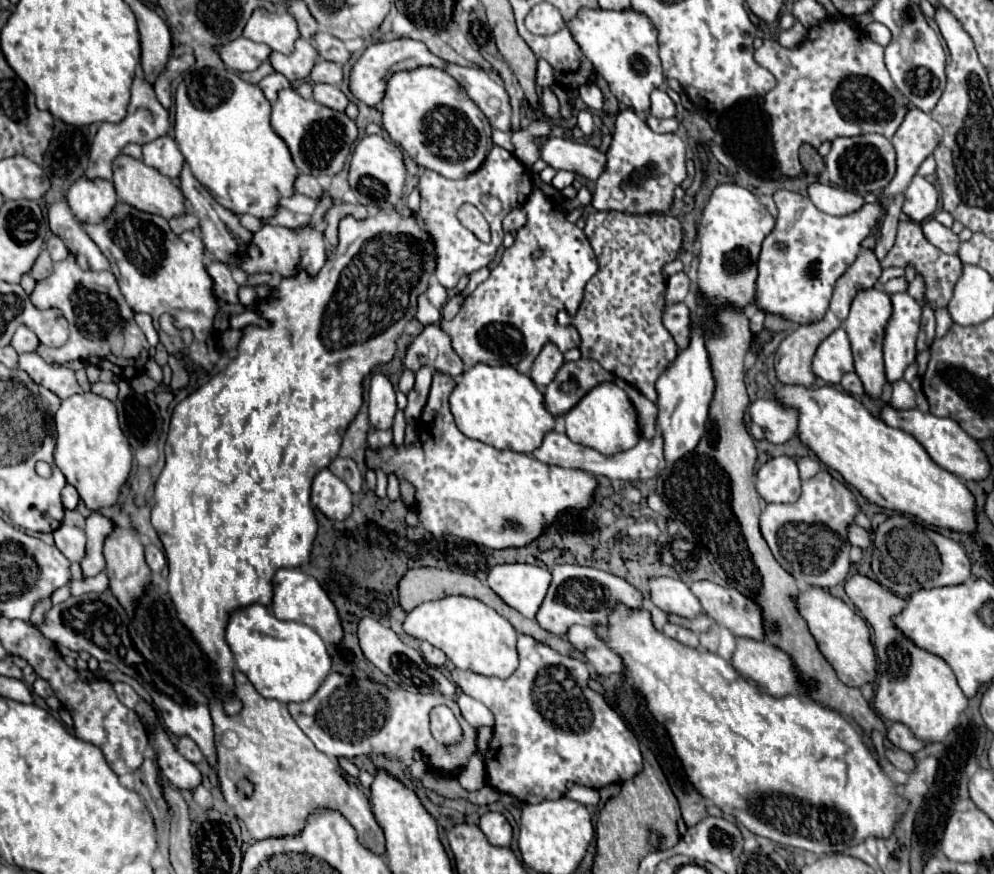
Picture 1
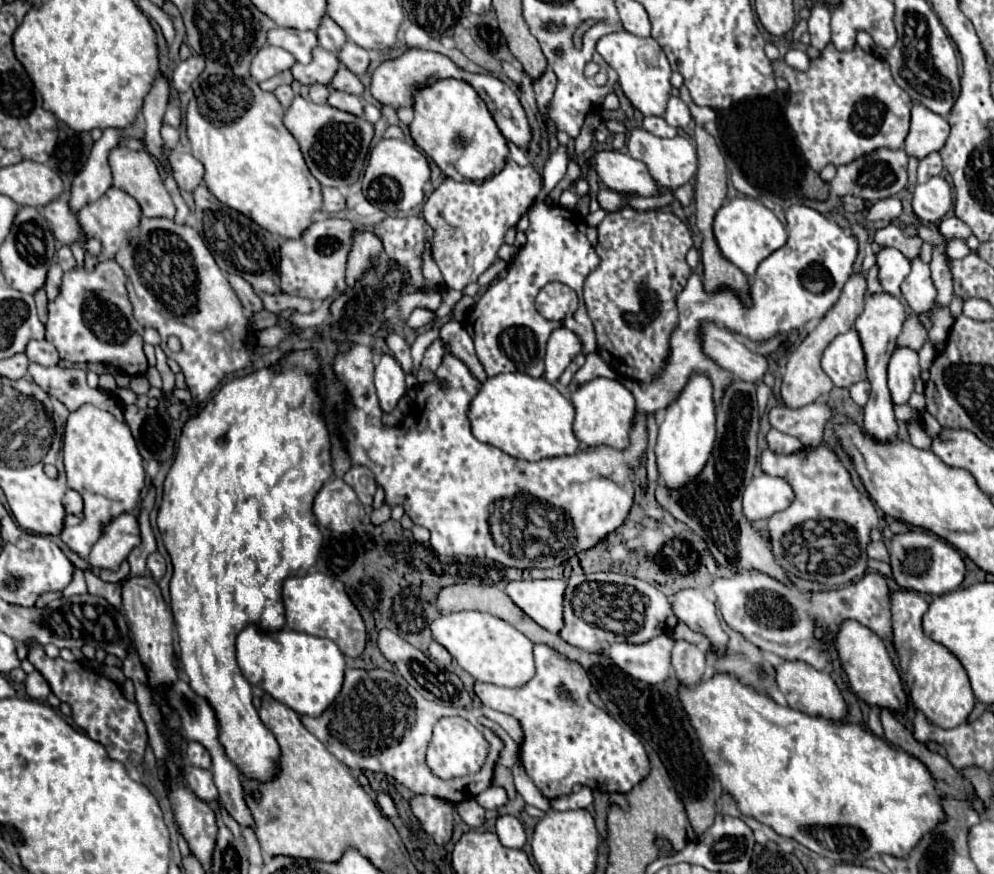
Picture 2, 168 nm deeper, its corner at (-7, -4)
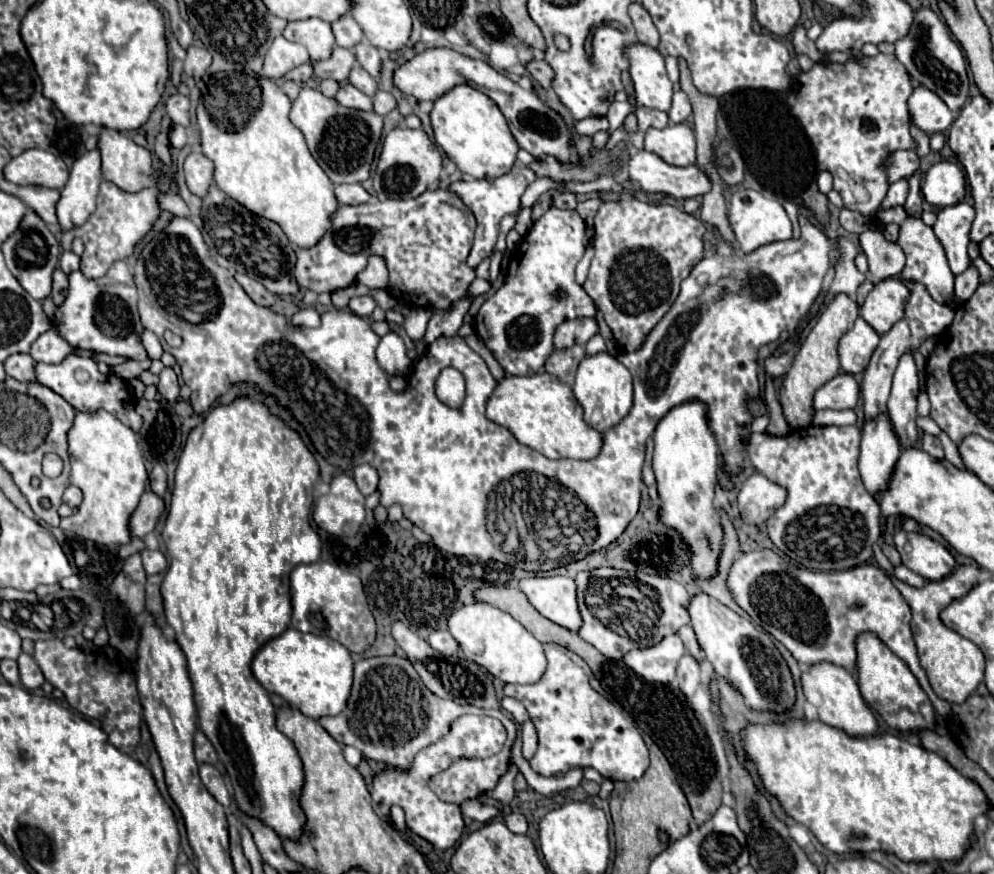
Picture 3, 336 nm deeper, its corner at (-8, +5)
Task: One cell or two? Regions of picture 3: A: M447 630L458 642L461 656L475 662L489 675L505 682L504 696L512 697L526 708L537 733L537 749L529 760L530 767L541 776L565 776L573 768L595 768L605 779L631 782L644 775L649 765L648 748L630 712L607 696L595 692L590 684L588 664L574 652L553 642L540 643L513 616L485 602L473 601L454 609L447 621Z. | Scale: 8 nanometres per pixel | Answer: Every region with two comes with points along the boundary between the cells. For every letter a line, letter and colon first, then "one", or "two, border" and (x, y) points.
A: two, border (543, 645), (542, 649), (546, 659), (546, 666), (541, 676), (533, 683), (505, 683)

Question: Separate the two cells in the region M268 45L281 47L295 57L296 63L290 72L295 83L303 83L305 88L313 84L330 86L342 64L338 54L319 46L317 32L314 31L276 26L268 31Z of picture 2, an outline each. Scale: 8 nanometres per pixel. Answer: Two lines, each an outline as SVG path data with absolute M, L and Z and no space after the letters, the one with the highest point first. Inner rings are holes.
M276 26L268 31L268 45L281 47L291 53L296 62L309 64L312 61L312 51L319 43L317 32Z
M317 46L312 51L312 61L309 64L296 62L290 72L294 77L295 83L303 83L305 88L313 84L330 86L331 81L341 67L338 54L330 53L321 46Z

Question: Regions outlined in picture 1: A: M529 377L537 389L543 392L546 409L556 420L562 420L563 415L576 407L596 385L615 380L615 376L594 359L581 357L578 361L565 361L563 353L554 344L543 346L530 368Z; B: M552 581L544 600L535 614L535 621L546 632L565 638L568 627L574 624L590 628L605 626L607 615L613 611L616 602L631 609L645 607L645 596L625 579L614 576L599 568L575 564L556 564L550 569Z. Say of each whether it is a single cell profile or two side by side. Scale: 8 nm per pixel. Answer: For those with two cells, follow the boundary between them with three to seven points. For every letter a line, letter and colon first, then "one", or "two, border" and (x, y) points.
A: two, border (565, 361), (557, 369), (553, 379), (543, 391)
B: one

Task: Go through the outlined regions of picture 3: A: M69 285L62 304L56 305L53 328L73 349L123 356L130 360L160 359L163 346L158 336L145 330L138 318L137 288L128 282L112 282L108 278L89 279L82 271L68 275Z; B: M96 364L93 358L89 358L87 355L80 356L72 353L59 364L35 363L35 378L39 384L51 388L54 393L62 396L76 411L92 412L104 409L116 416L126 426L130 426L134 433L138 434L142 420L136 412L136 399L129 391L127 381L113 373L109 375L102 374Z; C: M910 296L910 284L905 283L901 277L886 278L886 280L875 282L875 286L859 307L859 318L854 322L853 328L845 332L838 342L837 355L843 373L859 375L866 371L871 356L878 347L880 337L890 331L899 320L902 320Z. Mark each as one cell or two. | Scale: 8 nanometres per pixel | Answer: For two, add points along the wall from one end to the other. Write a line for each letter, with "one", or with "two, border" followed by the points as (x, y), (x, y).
A: two, border (144, 329), (140, 337), (142, 345), (149, 356)
B: one
C: two, border (859, 317), (870, 326), (880, 336)

